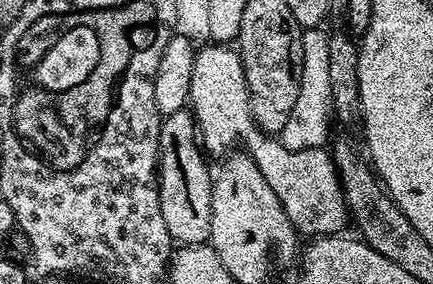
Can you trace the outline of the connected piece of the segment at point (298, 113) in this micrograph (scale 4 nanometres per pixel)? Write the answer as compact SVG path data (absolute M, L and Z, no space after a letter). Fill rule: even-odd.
M319 27L307 28L302 34L303 59L300 72L300 93L296 96L295 107L292 108L287 123L278 135L279 141L290 151L302 151L314 147L321 149L329 143L328 132L333 113L331 80L329 79L330 37L329 33L323 30Z

